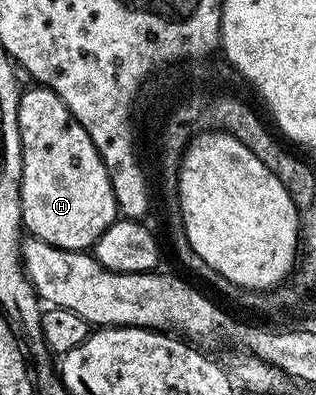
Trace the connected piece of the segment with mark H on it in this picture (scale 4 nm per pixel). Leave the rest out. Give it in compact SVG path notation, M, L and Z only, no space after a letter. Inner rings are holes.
M33 87L18 98L22 144L20 207L22 228L52 247L86 251L112 222L119 220L112 183L88 131L50 89Z

